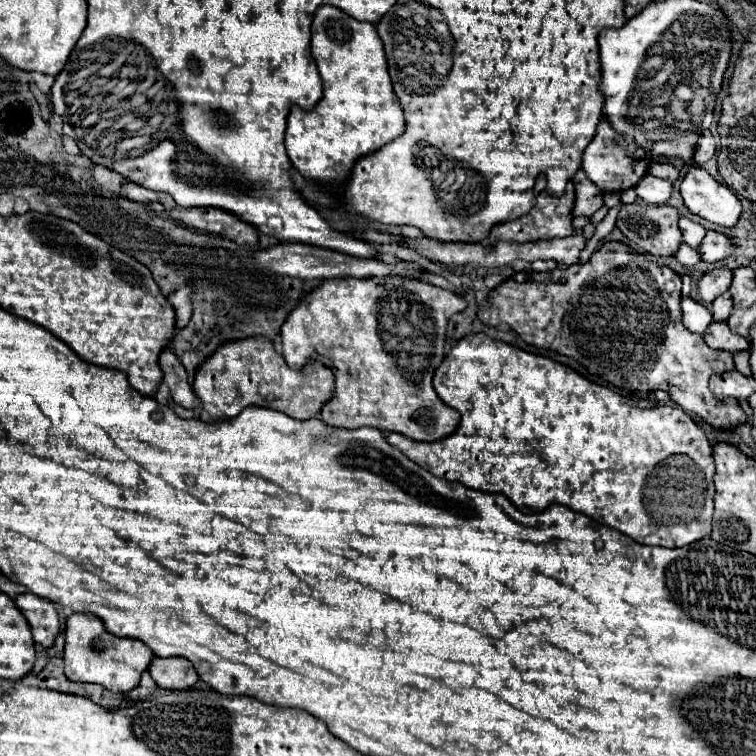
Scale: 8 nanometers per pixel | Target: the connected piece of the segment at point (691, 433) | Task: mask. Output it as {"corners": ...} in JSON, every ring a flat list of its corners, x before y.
{"corners":[[469,333,463,339,459,339,449,355,443,359,443,363,435,369,433,375,433,387,437,395,453,409,461,413,461,423,449,437,435,441,435,443,419,443,413,439,407,439,401,433,385,433,385,439,401,449,411,461,417,465,423,465,429,473,435,473,437,477,443,477,447,481,459,481,463,485,469,485,471,489,481,489,487,493,503,493,519,511,523,513,541,513,547,509,547,505,559,501,561,505,567,505,569,509,575,509,579,513,587,513,593,521,599,521,601,525,613,527,625,535,629,535,633,541,643,545,659,545,659,547,685,547,693,541,699,541,711,533,711,515,713,515,713,473,715,465,711,461,711,443,707,441,703,429,677,405,665,405,665,409,641,409,631,403,627,403,619,393,611,391,609,387,591,383,581,373,573,371,571,367,553,361,543,355,535,355,529,351,523,351,511,343,489,339,485,333]]}

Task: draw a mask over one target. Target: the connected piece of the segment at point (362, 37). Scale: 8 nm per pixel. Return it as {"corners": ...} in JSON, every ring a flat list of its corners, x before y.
{"corners":[[321,5,311,23,311,55,323,75,325,95,313,111,301,111,299,107,291,111,285,149,293,167,305,179,335,187,349,177,359,157,399,137,405,117,393,93,383,43,375,25,355,21,333,5]]}

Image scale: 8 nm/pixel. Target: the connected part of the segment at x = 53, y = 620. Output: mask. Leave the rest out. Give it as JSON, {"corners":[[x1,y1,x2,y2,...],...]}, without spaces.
{"corners":[[33,593,17,595,15,603,27,617,35,643,41,647,51,647,59,633,59,617,53,603]]}

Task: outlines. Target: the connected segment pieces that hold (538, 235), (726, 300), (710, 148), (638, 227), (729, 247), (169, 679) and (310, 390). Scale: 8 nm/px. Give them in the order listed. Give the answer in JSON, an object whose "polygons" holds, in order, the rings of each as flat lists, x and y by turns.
{"polygons":[[[541,173,535,181,535,207,525,213,519,219,499,223,491,229,487,245,493,245,495,241,509,241,509,243,527,243,527,241,539,241,539,239,555,239,555,237,569,237,573,233,571,227,571,209,573,209,575,193,573,193,573,183,569,181,565,187,565,193,561,197,553,197,545,191,545,175]],[[729,291,711,303,711,313,713,313,715,321,725,321,729,317,731,309,733,309,733,297]],[[705,133,703,137,699,137,699,145,695,151,695,163,705,163,709,161,713,155,717,153,717,139,711,133]],[[603,193,603,203,605,207,615,207,619,205,619,217,617,217,617,227,623,231,623,235,629,235,629,241,635,243,639,249,655,255,655,257,673,257,679,251,681,245,681,231,677,227,679,213,671,205,649,205,641,207,637,203,625,205,621,203,617,193]],[[707,231,705,239,703,239,703,245,699,249,699,253,703,255,703,259,707,263,716,263,716,261,723,260,733,251,735,251,733,237,725,235,725,233,719,233,719,231]],[[153,657,149,665,149,673,159,687,165,689,189,689,197,681,197,673,189,659,185,657]],[[261,335,219,345,217,351,201,363,193,383,193,391,203,403,201,419,207,423,235,417,249,405,283,411,301,421,311,419,321,411,323,401,331,397,333,387,333,373,323,363,307,361,301,371,291,371,285,359,275,351,273,343]]]}

